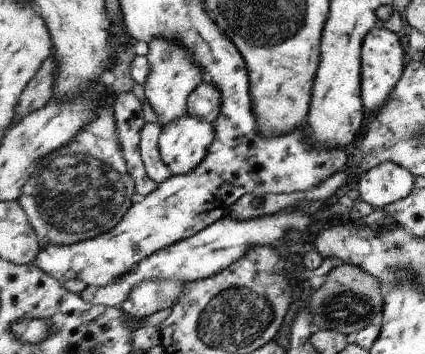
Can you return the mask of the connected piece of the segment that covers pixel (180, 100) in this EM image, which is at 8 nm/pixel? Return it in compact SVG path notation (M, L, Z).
M156 38L148 44L146 55L150 71L143 84L151 108L161 126L179 121L188 114L188 98L203 82L202 70L192 62L190 54L172 39Z

